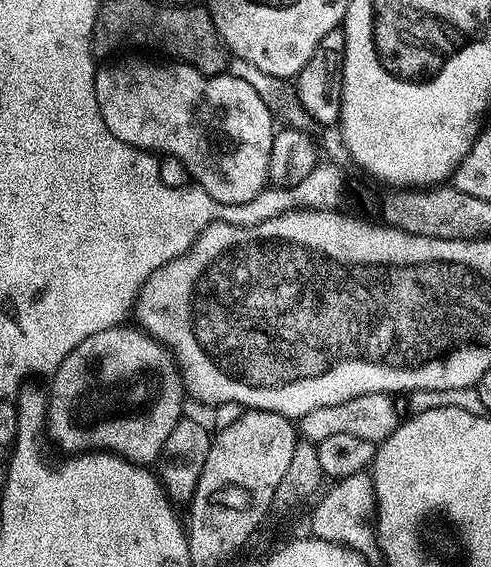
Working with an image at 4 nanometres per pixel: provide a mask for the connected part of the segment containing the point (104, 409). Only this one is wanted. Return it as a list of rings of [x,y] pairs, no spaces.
[[[117,326],[107,328],[98,334],[90,334],[86,342],[74,346],[70,354],[58,366],[58,370],[52,373],[50,383],[46,388],[46,436],[61,448],[64,454],[87,454],[89,452],[111,452],[113,456],[121,456],[123,460],[129,460],[132,464],[141,466],[152,466],[160,460],[160,451],[166,444],[166,438],[170,436],[170,430],[181,420],[186,399],[186,389],[184,381],[180,379],[180,369],[176,367],[176,361],[172,358],[172,353],[156,340],[153,340],[146,332],[139,330],[137,327],[124,328]]]

